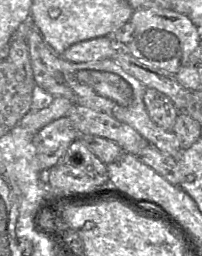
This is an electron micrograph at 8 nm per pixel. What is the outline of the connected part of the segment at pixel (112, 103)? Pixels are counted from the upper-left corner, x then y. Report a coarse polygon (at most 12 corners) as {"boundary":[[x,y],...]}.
{"boundary":[[34,26],[35,84],[111,115],[177,157],[173,131],[150,119],[145,87],[114,60],[68,61]]}

